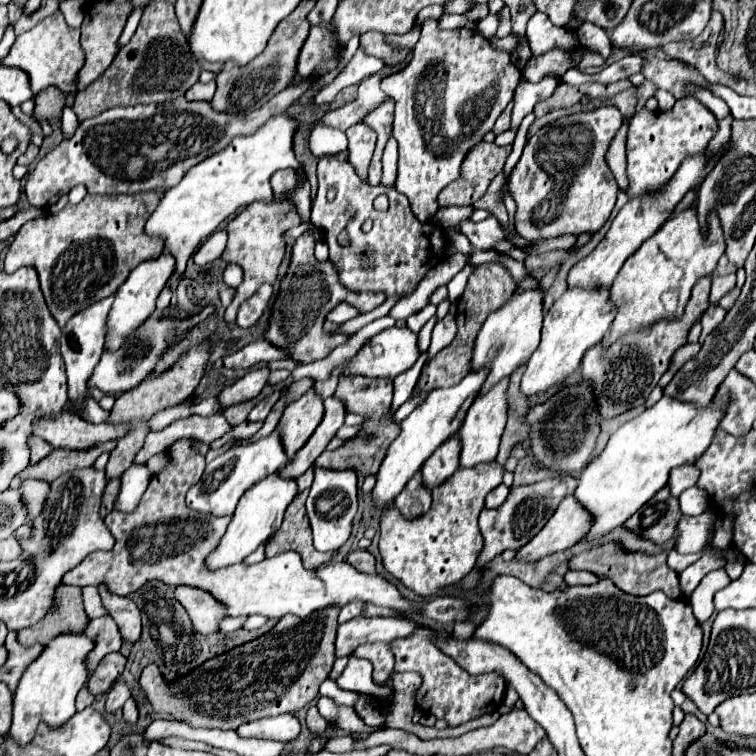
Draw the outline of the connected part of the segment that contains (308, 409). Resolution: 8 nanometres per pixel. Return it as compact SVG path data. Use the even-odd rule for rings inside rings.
M309 388L301 398L297 398L285 408L283 418L279 420L279 430L289 458L293 458L299 448L303 448L303 444L309 440L321 420L323 398L315 392L315 388Z

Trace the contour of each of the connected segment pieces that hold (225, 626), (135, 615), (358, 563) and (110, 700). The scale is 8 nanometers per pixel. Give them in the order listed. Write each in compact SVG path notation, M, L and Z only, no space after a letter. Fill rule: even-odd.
M240 616L236 618L227 617L219 624L219 630L223 634L233 632L242 627L248 616Z
M99 588L99 594L103 598L105 608L111 612L115 624L119 626L123 640L137 642L141 636L141 612L139 612L139 608L129 598L109 594L107 588Z
M355 550L345 558L347 564L351 564L359 572L375 572L375 558L367 550Z
M115 684L107 696L107 712L115 712L119 708L123 708L125 700L131 696L127 684Z

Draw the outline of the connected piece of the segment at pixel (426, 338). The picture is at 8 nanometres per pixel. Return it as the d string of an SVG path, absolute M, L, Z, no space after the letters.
M431 318L431 320L421 328L421 332L419 332L419 350L421 350L421 354L425 354L427 348L429 348L429 342L431 342L431 330L433 330L435 322L437 322L437 318Z

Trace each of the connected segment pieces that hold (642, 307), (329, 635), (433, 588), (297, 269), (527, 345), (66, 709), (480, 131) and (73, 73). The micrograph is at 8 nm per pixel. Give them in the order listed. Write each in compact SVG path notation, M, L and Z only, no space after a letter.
M695 202L691 208L669 218L663 228L659 228L655 236L645 240L641 248L633 256L629 256L629 260L619 270L611 286L611 300L619 308L619 312L613 320L609 336L603 338L603 346L611 346L619 336L631 330L647 328L655 320L673 320L683 316L693 284L699 278L713 274L715 264L723 256L723 252L725 240L715 212L707 214L707 234L703 234L703 228L697 220Z
M323 608L311 616L299 618L287 614L281 622L265 636L247 642L245 646L233 648L227 654L207 660L201 668L193 670L189 676L181 678L177 684L167 686L155 664L147 666L141 674L141 688L147 694L151 706L157 712L167 712L175 718L185 720L195 728L219 728L219 730L237 730L245 722L253 722L267 716L279 716L283 712L295 712L315 702L319 696L321 682L329 676L335 662L335 634L337 634L337 616L341 608Z
M495 460L481 464L481 468L459 468L433 490L431 508L409 522L389 504L379 518L379 554L385 570L425 600L433 598L443 586L465 578L483 550L483 536L477 528L479 512L485 506L485 496L501 484L503 474L505 468Z
M303 234L293 242L293 252L291 252L291 262L285 278L281 280L279 294L271 306L271 316L269 316L269 326L265 330L265 340L277 348L283 348L291 360L297 364L309 364L315 360L325 358L333 348L343 344L350 337L329 336L323 330L323 322L327 314L341 302L347 302L355 308L377 308L379 304L385 302L387 296L375 296L375 294L359 294L343 288L339 284L339 276L335 272L335 264L319 262L313 256L313 238L309 234Z
M539 286L523 292L515 292L501 308L491 312L477 336L475 350L473 350L473 370L491 364L491 372L481 388L481 394L485 394L489 388L493 388L503 376L513 374L513 370L527 362L529 356L539 346L539 334L543 324L543 298L545 290Z
M61 632L51 642L47 642L39 658L29 664L17 684L13 700L13 724L9 734L17 744L27 744L35 736L39 722L45 722L49 728L59 728L75 714L75 696L87 682L85 658L93 646L95 640L85 636L83 632Z
M423 20L421 38L411 52L411 62L403 70L383 78L381 82L383 92L389 94L395 102L393 136L399 142L399 172L395 188L407 196L411 206L415 206L413 212L421 222L429 222L435 216L435 212L439 210L439 190L459 178L463 158L493 128L499 114L511 102L519 80L521 72L511 64L509 52L491 48L491 42L475 28L441 30L437 20Z
M55 12L49 18L41 20L33 30L19 36L3 64L27 72L29 86L35 96L39 92L43 92L43 88L49 88L49 86L59 88L67 96L73 96L77 92L79 70L85 64L85 54L79 44L79 28L75 28L75 30L69 28L65 24L63 14Z

